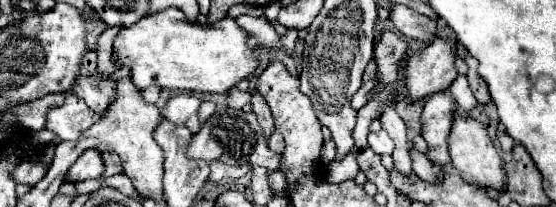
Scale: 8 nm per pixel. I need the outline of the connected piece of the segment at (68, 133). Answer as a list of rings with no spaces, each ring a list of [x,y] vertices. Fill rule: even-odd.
[[[68,93],[62,107],[50,109],[46,129],[54,131],[60,139],[74,141],[74,137],[80,137],[80,133],[86,131],[92,123],[94,123],[94,111],[88,109],[88,105],[82,99]]]

